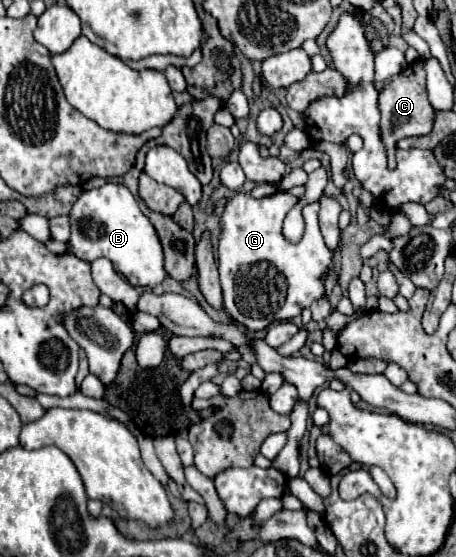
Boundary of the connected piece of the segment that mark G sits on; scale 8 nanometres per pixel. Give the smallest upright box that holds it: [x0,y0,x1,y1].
[218,193,334,333]

